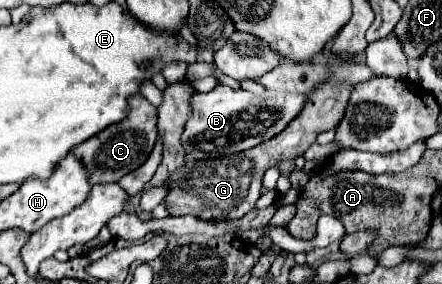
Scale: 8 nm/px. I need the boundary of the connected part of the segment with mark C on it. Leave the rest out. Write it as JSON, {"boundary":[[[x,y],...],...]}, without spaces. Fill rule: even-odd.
{"boundary":[[[134,94],[130,96],[130,110],[122,122],[108,126],[106,130],[102,130],[102,134],[96,134],[94,138],[88,138],[86,142],[82,142],[82,146],[74,146],[70,154],[74,154],[86,166],[92,178],[90,180],[92,186],[118,182],[122,176],[134,172],[138,166],[142,166],[142,162],[146,162],[158,138],[156,120],[158,120],[156,108],[144,96]]]}

